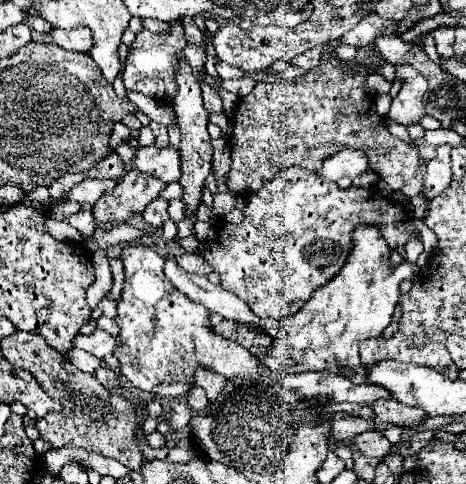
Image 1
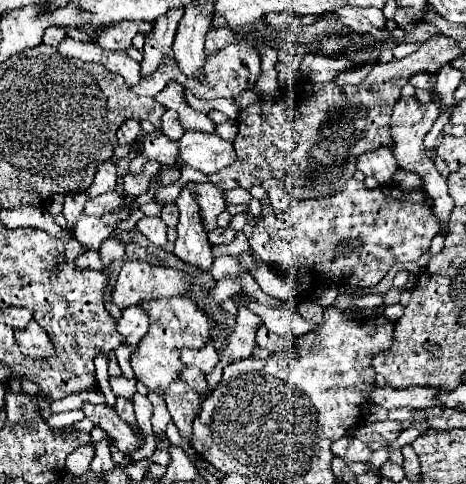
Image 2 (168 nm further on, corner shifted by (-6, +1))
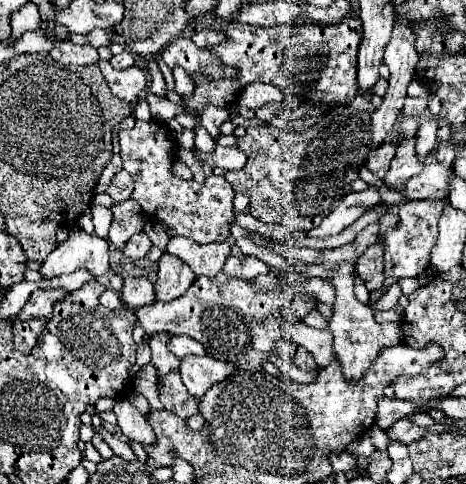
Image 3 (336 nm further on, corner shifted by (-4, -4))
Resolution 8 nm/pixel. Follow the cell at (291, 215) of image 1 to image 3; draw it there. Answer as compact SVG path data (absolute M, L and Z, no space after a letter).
M412 200L406 204L386 204L388 212L380 218L380 244L384 246L384 274L396 278L416 278L430 264L430 250L438 240L438 218L444 200Z

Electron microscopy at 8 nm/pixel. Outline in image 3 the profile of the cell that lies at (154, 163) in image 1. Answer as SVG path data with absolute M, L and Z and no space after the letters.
M216 146L214 154L204 154L204 152L200 152L198 148L196 148L194 152L196 152L196 156L200 156L206 164L210 164L210 166L222 166L222 168L226 168L226 170L242 170L244 164L246 164L246 160L248 160L248 156L246 156L238 146L230 146L230 148L226 148L226 146Z

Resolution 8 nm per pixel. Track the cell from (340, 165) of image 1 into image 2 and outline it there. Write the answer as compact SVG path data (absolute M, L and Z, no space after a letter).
M380 147L368 153L362 153L356 157L356 169L362 171L366 177L374 177L380 185L386 185L386 181L392 183L392 175L398 169L398 163L388 147Z

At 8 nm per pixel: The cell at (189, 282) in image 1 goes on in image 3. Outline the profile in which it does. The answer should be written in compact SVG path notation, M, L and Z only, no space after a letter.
M302 322L300 326L292 326L292 330L288 330L288 338L298 346L306 348L314 356L316 364L322 368L336 360L330 330L316 330Z

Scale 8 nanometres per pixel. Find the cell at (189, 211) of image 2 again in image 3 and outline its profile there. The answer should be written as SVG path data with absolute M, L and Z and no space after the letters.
M172 254L162 256L158 264L158 278L154 282L156 302L170 302L180 298L192 286L194 278L196 274L180 258Z

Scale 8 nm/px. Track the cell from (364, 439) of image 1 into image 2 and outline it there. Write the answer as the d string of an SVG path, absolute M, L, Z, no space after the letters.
M344 435L338 441L334 441L332 453L338 457L344 457L346 461L364 461L366 463L374 451L360 439L356 439L352 435Z

